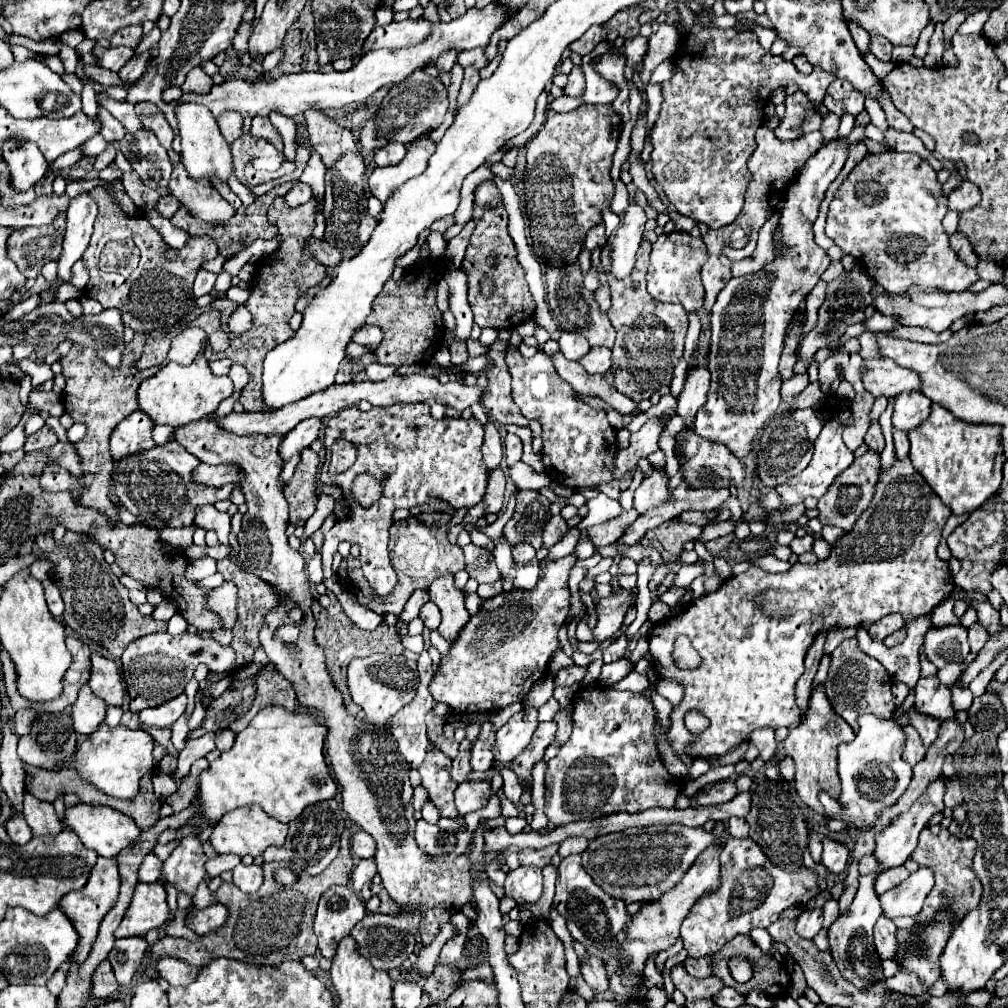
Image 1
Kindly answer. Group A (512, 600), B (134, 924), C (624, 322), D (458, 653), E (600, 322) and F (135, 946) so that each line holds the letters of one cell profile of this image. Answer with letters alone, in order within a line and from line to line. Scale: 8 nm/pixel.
A D
B
C
E
F

